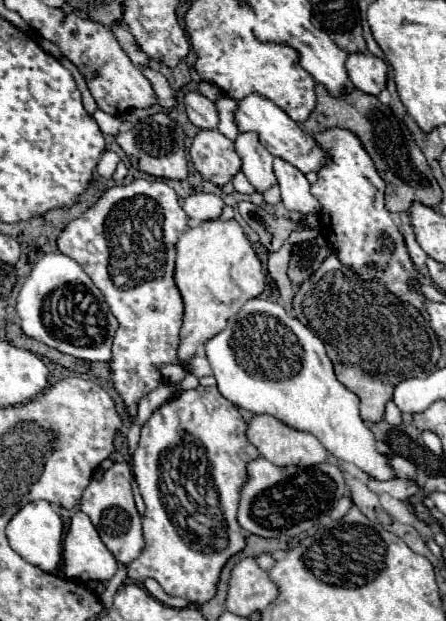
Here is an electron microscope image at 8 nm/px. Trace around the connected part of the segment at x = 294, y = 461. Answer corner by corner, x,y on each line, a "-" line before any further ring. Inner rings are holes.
268,414
254,416
248,422
246,436
258,448
260,456
270,460
276,466
316,466
328,460
328,450
320,444
320,440
314,434
294,430
292,426
286,426
282,420
268,416

